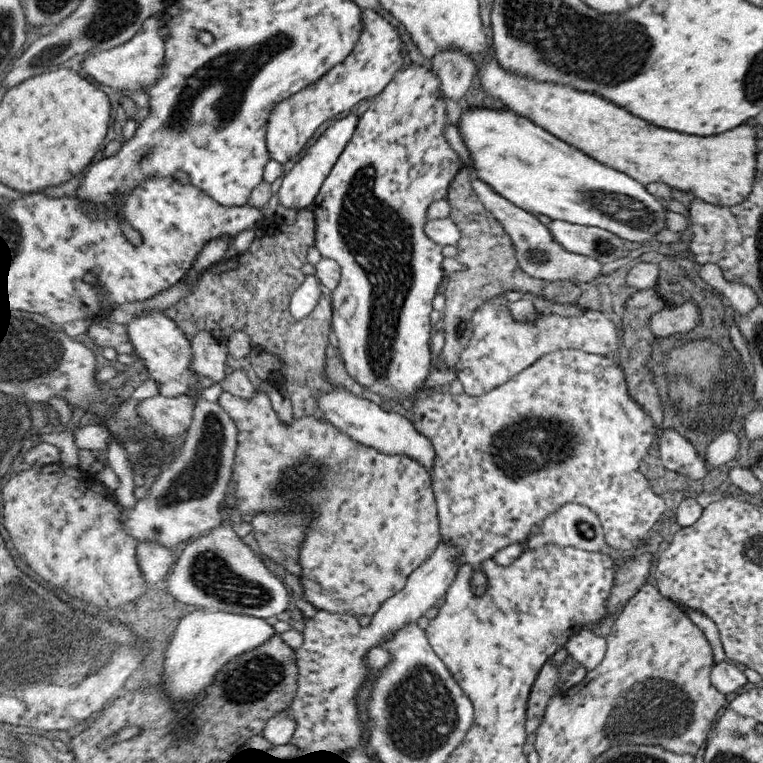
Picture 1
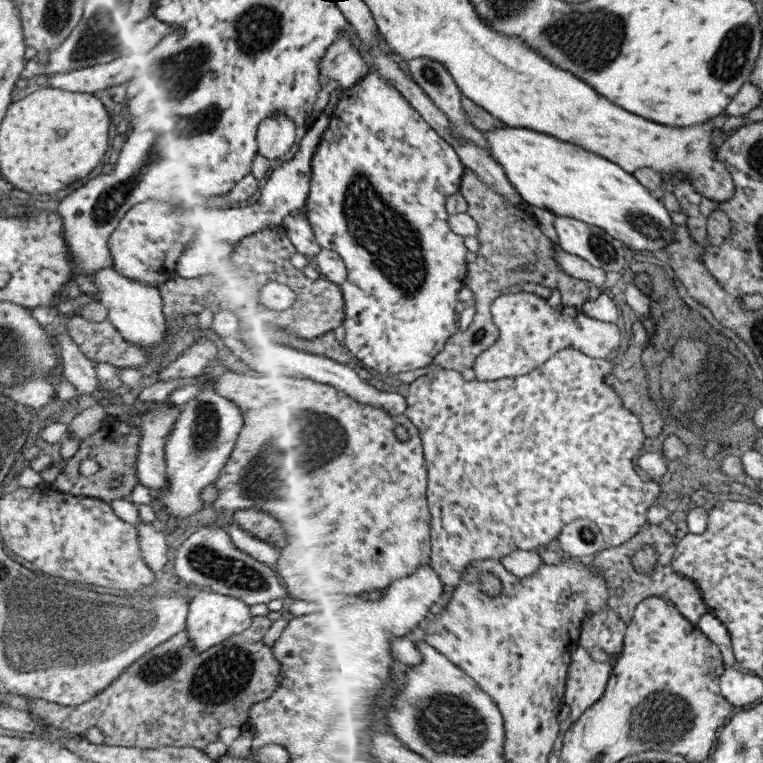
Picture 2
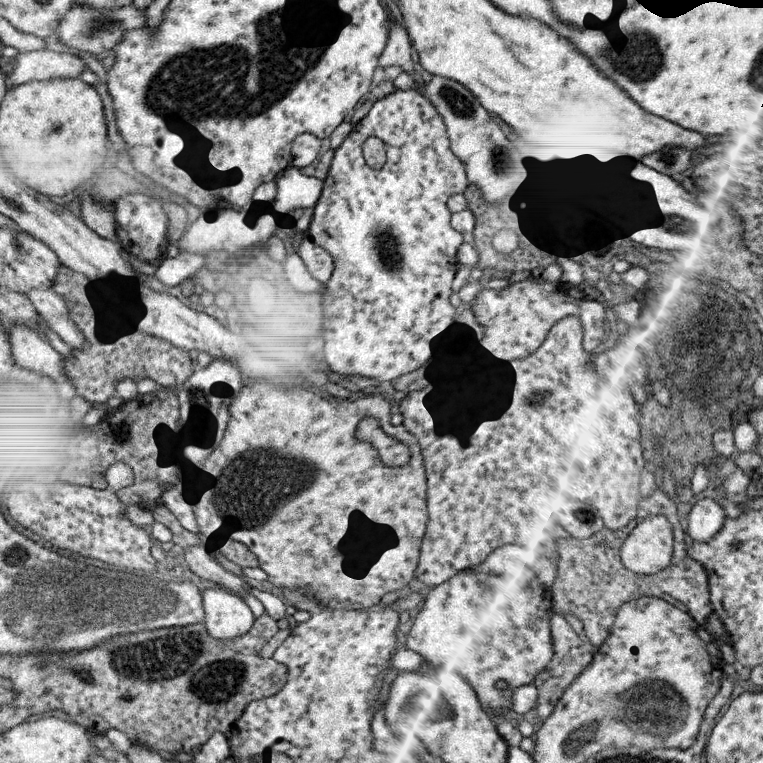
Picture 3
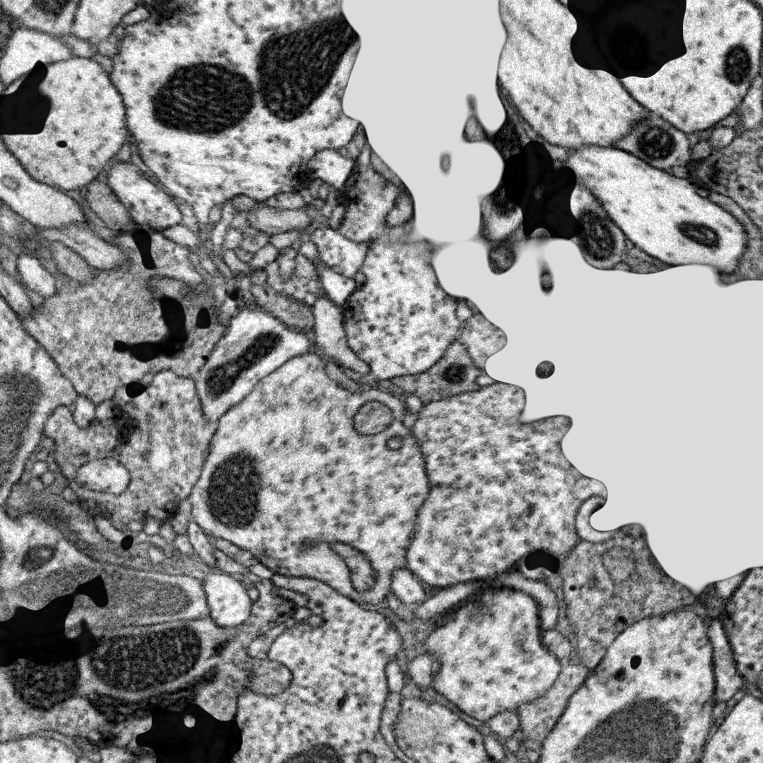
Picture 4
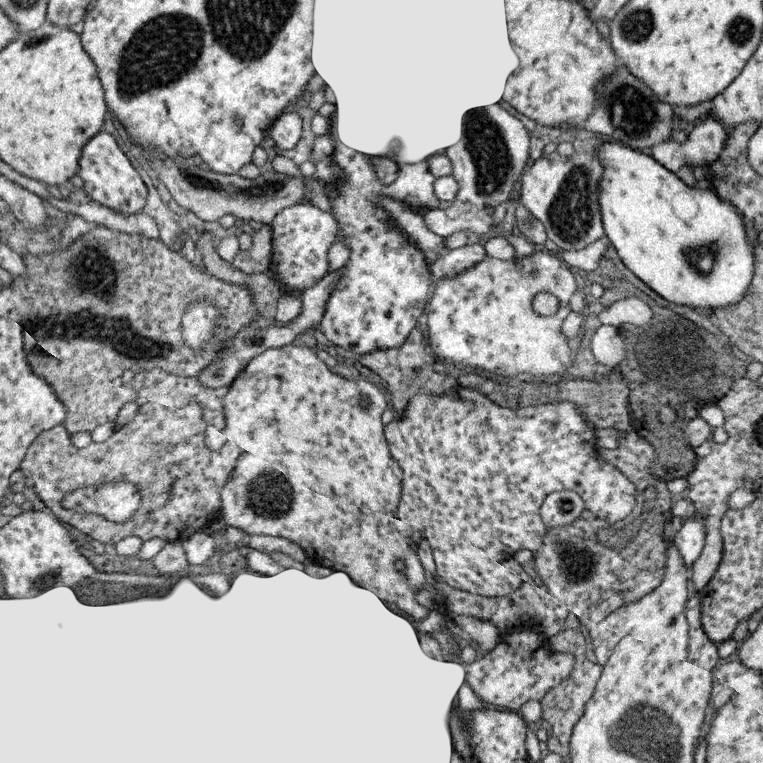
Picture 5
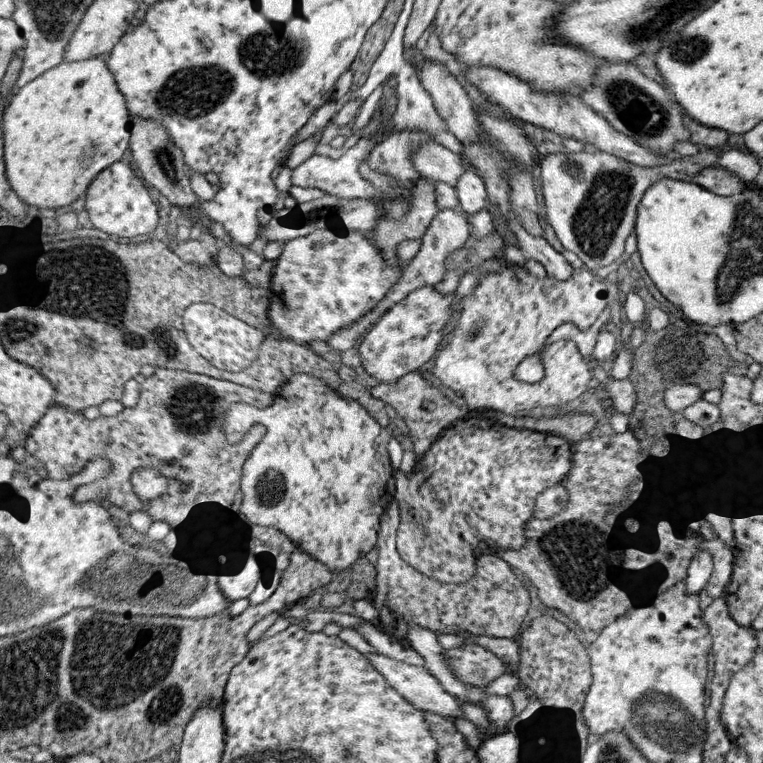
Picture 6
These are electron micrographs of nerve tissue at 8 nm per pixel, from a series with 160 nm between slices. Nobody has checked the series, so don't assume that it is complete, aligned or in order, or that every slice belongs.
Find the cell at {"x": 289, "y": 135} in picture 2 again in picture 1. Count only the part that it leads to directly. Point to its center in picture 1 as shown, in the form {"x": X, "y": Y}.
{"x": 379, "y": 57}

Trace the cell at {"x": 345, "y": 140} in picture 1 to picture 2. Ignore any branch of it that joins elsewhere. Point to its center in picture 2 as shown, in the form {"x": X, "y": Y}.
{"x": 288, "y": 190}

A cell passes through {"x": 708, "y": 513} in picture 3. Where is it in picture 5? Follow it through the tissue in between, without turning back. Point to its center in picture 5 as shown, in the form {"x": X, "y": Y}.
{"x": 689, "y": 541}

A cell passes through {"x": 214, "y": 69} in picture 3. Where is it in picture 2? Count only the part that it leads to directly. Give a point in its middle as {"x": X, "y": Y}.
{"x": 192, "y": 112}

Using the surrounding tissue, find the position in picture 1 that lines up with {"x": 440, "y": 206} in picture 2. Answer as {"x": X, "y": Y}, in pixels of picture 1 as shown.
{"x": 428, "y": 208}

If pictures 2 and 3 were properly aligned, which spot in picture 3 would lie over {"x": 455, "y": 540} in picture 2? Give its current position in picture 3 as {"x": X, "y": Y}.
{"x": 447, "y": 539}

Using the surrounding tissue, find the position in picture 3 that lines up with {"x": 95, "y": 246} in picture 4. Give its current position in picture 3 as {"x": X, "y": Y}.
{"x": 95, "y": 258}

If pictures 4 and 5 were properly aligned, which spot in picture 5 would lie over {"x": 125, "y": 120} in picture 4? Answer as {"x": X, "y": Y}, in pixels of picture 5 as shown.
{"x": 97, "y": 91}

